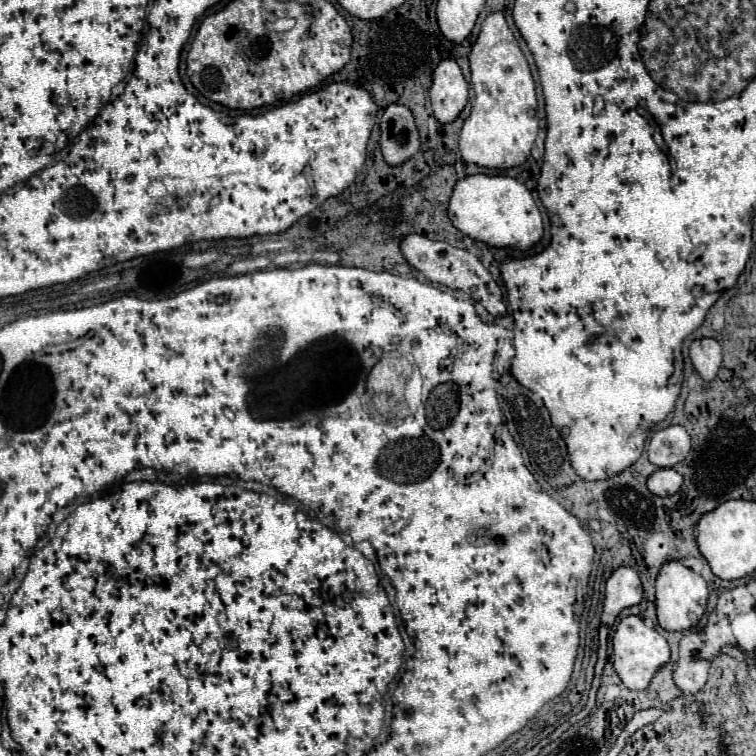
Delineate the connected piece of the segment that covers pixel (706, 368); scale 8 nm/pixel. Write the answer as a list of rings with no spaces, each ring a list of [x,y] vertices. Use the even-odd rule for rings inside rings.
[[[703,337],[703,339],[695,339],[689,347],[689,357],[693,367],[697,369],[697,373],[705,379],[711,381],[717,375],[717,369],[721,367],[721,345],[711,339],[711,337]]]

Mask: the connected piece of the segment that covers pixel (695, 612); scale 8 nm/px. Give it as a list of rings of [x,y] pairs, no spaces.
[[[677,561],[663,563],[655,579],[655,589],[657,621],[665,631],[687,631],[703,617],[707,607],[707,583],[699,573],[691,571],[689,567],[683,567]]]

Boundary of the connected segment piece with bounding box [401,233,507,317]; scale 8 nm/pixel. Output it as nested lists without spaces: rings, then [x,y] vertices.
[[[411,233],[407,237],[401,239],[401,253],[407,259],[407,263],[411,263],[417,271],[421,271],[429,281],[433,283],[441,283],[449,289],[457,289],[463,293],[469,293],[475,301],[479,301],[491,315],[505,315],[505,303],[503,303],[503,293],[499,289],[499,285],[493,281],[493,277],[489,275],[489,271],[481,265],[481,261],[471,255],[469,251],[451,247],[449,243],[443,241],[431,241],[423,235]]]

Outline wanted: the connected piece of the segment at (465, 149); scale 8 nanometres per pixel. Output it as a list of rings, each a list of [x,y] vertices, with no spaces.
[[[501,11],[489,13],[483,21],[481,33],[469,53],[469,63],[475,101],[471,107],[471,115],[465,119],[461,129],[461,155],[465,163],[475,163],[479,167],[517,167],[531,155],[531,147],[537,137],[537,99],[529,63]]]

